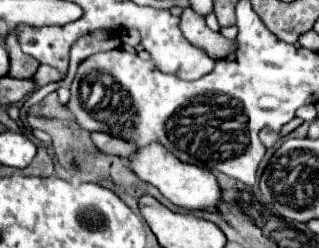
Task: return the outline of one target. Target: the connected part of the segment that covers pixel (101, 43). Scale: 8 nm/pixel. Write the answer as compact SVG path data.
M97 31L97 33L89 33L81 39L75 41L75 45L70 50L70 62L67 76L61 81L61 87L57 93L62 104L66 104L70 99L69 85L73 81L77 65L87 59L89 55L97 53L97 51L111 51L115 47L121 47L121 39L115 39L113 31Z

